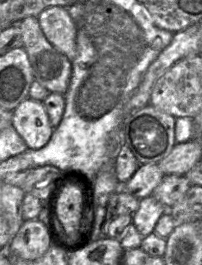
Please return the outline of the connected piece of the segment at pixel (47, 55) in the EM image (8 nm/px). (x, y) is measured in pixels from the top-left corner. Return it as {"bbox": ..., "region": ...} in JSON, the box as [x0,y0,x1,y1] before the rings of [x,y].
{"bbox":[18,16,72,95],"region":[[[28,16],[18,22],[34,80],[50,93],[65,95],[69,88],[72,64],[45,37],[38,17]]]}

